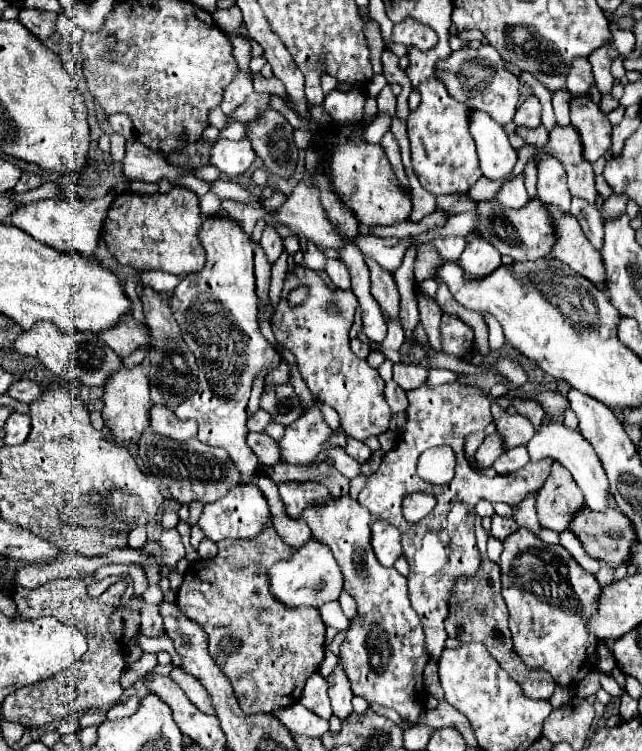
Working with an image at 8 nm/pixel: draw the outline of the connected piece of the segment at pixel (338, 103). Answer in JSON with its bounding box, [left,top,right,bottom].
[324,89,366,125]

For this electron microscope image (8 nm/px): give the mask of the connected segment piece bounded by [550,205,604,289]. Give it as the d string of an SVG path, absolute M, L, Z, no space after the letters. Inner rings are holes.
M550 207L556 225L556 245L550 257L556 257L570 265L576 273L588 277L596 287L604 287L604 261L600 251L592 249L592 243L580 231L578 221L570 213L562 213L558 207Z

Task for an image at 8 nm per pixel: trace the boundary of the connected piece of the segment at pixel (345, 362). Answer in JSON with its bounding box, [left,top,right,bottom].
[272,265,392,441]

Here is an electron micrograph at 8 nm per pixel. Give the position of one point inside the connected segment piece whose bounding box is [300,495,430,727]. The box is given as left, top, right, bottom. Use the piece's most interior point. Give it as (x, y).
(384, 654)

